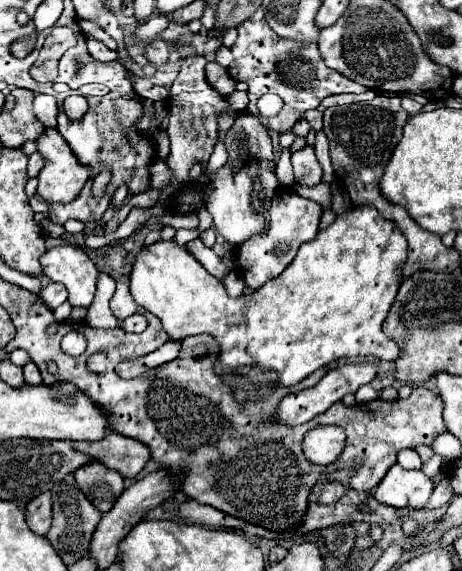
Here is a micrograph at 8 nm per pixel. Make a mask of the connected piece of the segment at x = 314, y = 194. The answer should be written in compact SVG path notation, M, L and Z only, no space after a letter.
M319 183L315 187L303 187L303 185L295 185L295 191L305 197L305 199L311 199L315 203L319 203L321 207L329 207L331 205L331 187L329 183Z

